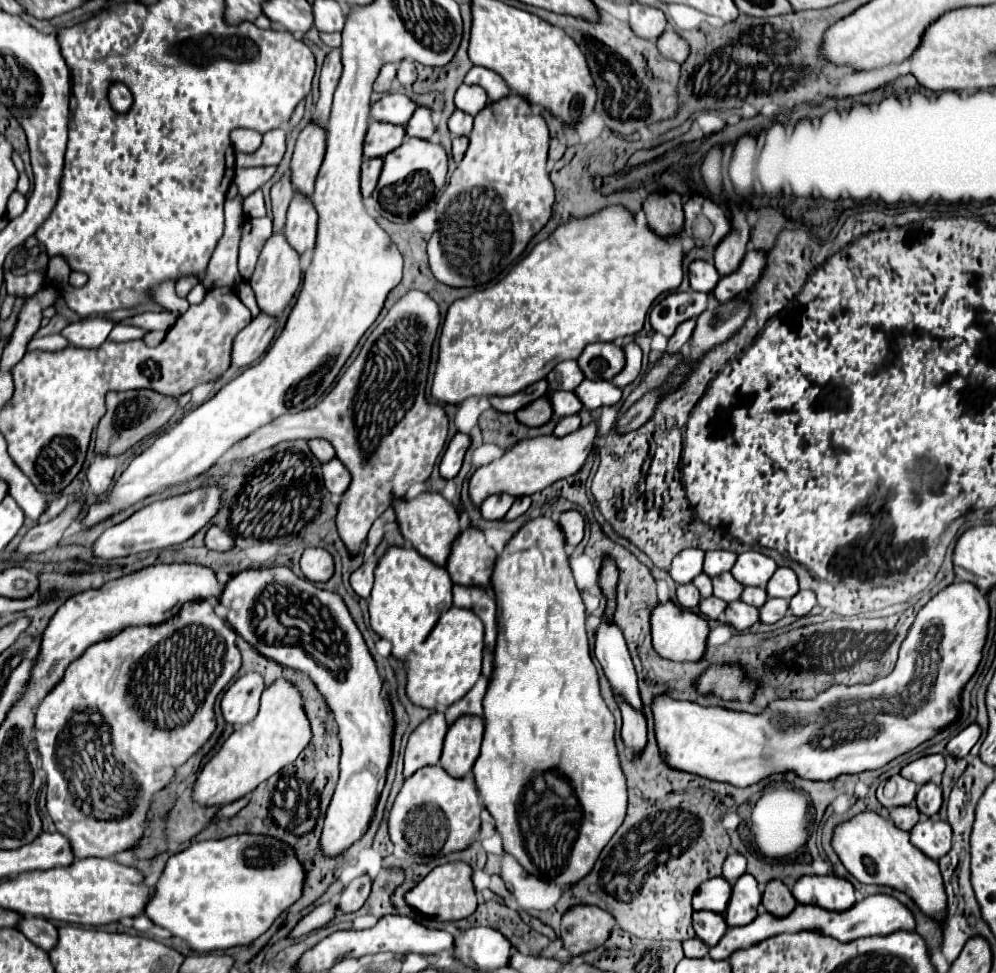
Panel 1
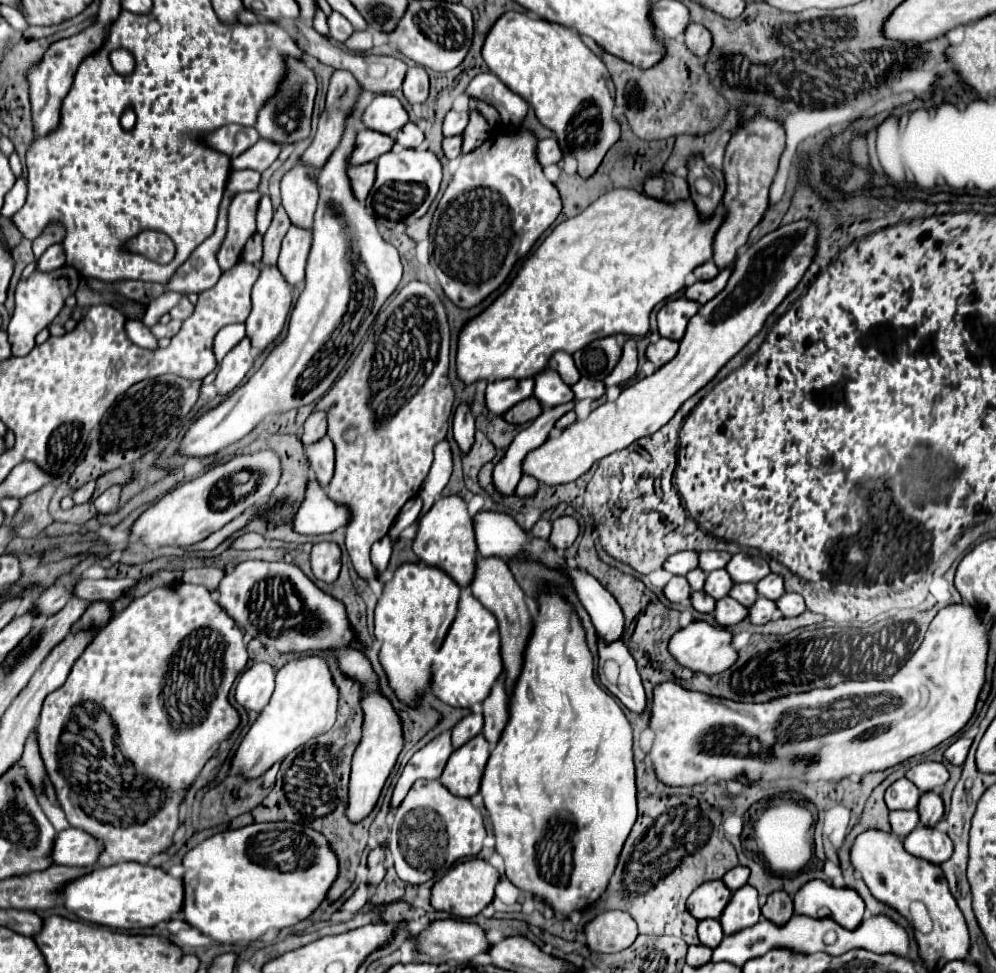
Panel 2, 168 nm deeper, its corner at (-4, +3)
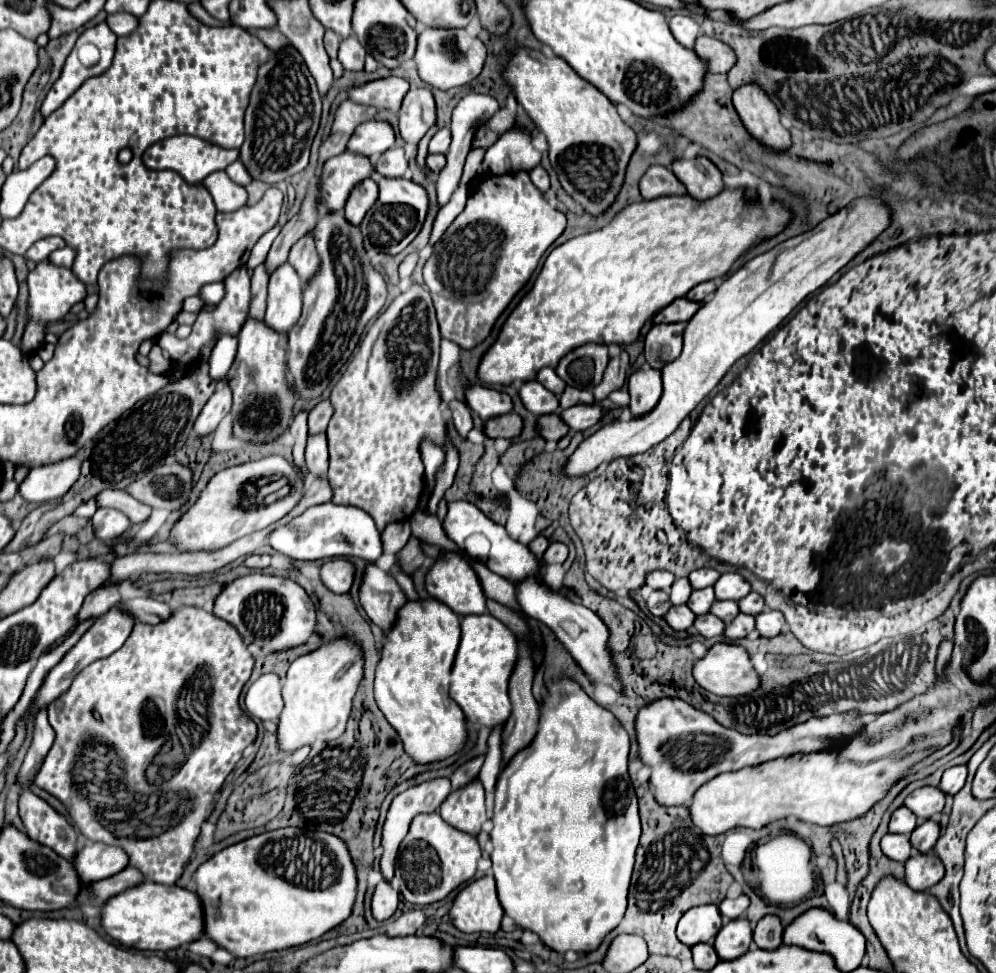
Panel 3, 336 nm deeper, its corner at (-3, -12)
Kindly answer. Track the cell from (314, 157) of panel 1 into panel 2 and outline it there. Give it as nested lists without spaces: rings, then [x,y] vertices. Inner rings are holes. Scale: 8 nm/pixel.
[[[301,159],[289,169],[289,173],[285,173],[281,181],[281,197],[283,207],[291,217],[291,223],[299,227],[313,225],[313,213],[317,207],[319,191],[313,169],[303,165]]]

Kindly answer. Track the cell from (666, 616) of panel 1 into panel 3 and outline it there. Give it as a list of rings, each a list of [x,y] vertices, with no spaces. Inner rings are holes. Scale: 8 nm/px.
[[[726,642],[712,646],[710,652],[696,662],[694,678],[702,688],[718,696],[746,696],[756,692],[756,688],[760,688],[760,674],[754,670],[748,650],[738,644],[726,644]]]

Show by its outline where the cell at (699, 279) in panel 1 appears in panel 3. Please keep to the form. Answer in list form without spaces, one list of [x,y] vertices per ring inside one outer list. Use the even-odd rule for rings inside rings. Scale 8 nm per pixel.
[[[702,282],[702,284],[698,284],[698,286],[694,286],[688,294],[686,294],[686,298],[688,300],[692,300],[692,302],[702,302],[708,294],[712,294],[716,290],[716,284],[714,282]]]

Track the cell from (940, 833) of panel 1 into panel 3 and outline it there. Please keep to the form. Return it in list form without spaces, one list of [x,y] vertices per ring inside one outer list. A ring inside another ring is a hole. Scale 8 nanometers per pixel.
[[[912,852],[906,860],[906,884],[916,892],[926,892],[944,876],[944,864],[936,854]]]

